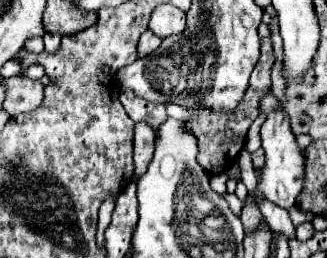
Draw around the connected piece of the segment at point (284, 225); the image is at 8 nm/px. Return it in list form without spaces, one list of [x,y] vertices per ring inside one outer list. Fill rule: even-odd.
[[[266,199],[260,201],[259,209],[273,232],[284,233],[290,240],[296,238],[295,227],[285,209]]]

